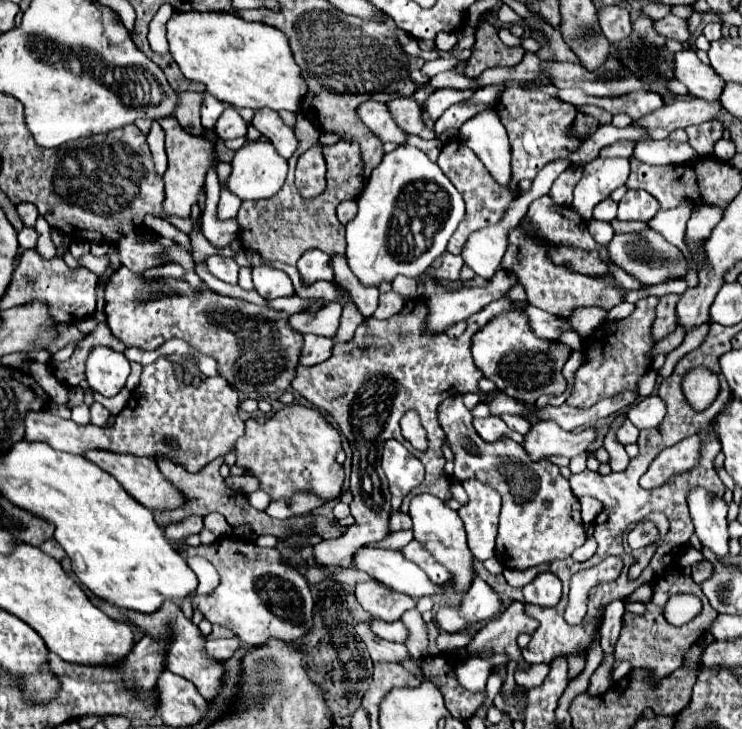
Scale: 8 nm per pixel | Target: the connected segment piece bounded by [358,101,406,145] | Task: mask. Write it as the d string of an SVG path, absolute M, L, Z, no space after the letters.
M366 101L358 107L358 117L384 143L386 141L392 141L396 145L406 143L406 133L402 131L402 127L398 127L398 123L394 123L394 117L390 115L390 109L386 105L376 101Z

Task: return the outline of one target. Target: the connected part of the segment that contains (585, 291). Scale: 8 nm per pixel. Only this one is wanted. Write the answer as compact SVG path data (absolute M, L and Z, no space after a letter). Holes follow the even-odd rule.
M520 227L512 229L510 233L510 245L506 251L506 265L510 265L510 269L520 277L520 283L524 285L528 303L534 307L542 307L542 311L548 311L556 317L570 317L574 309L580 307L600 307L604 311L610 311L612 307L616 307L622 299L618 295L616 289L612 287L604 287L604 283L598 279L590 279L578 273L570 273L564 267L556 267L546 253L542 251L540 243L534 243L528 235L524 235L520 231ZM578 299L578 303L576 303Z

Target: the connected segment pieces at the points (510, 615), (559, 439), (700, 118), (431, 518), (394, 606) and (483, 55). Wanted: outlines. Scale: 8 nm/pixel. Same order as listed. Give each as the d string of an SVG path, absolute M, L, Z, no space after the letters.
M514 601L500 617L488 621L484 629L480 629L468 649L472 655L480 653L482 649L492 649L494 653L508 653L518 665L526 665L516 645L520 633L534 633L538 629L538 621L530 619L524 611L524 603Z
M540 421L530 427L524 435L522 447L530 459L550 459L550 457L576 457L584 453L590 443L594 443L598 433L594 429L576 429L564 431L554 421Z
M690 99L690 101L674 101L670 105L664 105L646 117L640 117L634 121L634 125L640 125L648 131L648 139L668 139L668 135L674 129L686 129L690 125L700 125L704 121L710 121L720 111L720 103L716 101L702 101L702 99Z
M416 495L410 501L410 517L414 521L414 539L418 539L444 567L448 567L454 573L454 589L456 593L468 589L472 585L474 567L472 567L472 553L466 543L466 531L460 515L452 511L442 499L434 495Z
M378 581L358 583L354 589L358 603L370 613L384 621L400 619L408 609L416 607L416 601L404 593L384 587Z
M480 25L476 31L474 53L466 63L466 77L478 77L484 69L490 67L514 67L522 61L524 49L522 47L506 47L492 25Z

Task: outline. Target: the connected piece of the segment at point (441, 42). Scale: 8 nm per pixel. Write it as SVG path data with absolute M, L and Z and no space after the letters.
M440 33L438 37L436 37L436 47L440 49L440 51L446 51L446 53L450 53L454 47L456 47L456 43L458 43L458 37L456 37L456 33Z

